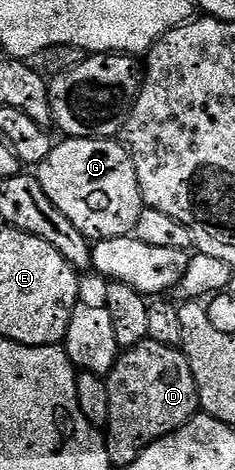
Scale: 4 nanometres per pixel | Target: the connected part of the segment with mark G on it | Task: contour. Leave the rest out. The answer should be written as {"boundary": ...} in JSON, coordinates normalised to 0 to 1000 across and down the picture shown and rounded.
{"boundary":[[[281,294],[251,300],[204,323],[204,340],[153,355],[153,374],[170,383],[170,400],[187,400],[204,426],[357,494],[387,511],[438,506],[532,506],[566,500],[579,477],[596,468],[613,432],[596,409],[596,383],[579,383],[579,357],[549,317],[515,300],[481,294]]]}

